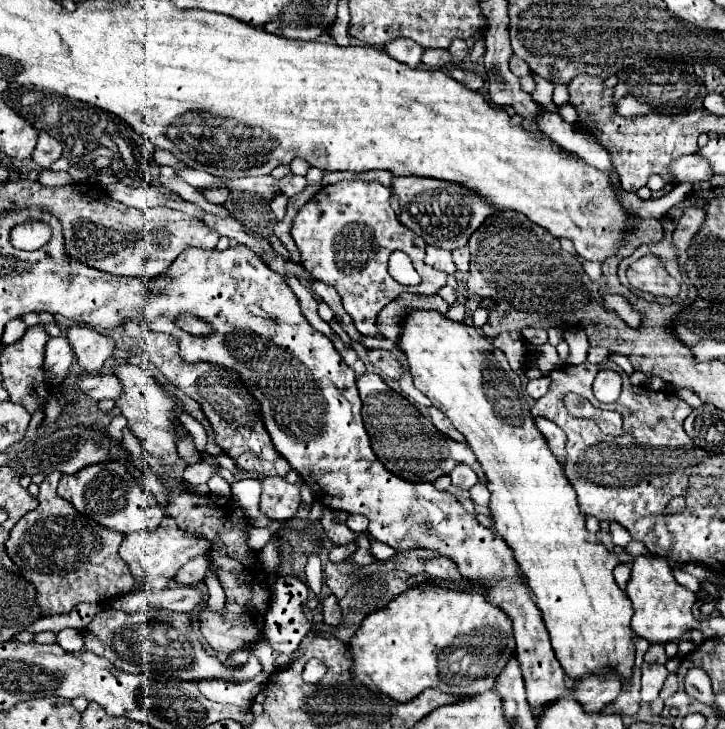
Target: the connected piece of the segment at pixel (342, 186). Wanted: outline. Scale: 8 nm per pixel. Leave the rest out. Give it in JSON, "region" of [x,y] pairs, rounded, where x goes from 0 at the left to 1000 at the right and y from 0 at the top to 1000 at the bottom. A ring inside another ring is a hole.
{"region":[[[484,247],[484,250],[465,250],[457,255],[446,255],[407,296],[404,302],[404,329],[415,346],[415,362],[421,365],[423,373],[429,373],[437,384],[459,392],[470,412],[473,412],[473,422],[479,425],[479,431],[487,436],[492,453],[501,461],[523,461],[520,450],[517,450],[517,436],[523,431],[523,425],[528,420],[534,420],[539,412],[545,412],[548,406],[553,406],[556,401],[567,401],[567,403],[603,403],[603,398],[608,392],[614,392],[617,376],[608,370],[600,370],[594,365],[589,365],[586,357],[586,329],[567,321],[564,313],[553,310],[550,302],[545,299],[545,291],[537,280],[537,266],[534,258],[526,255],[523,250],[503,250],[503,247]],[[542,343],[556,343],[561,346],[561,351],[567,354],[572,370],[578,373],[578,379],[583,381],[581,390],[575,392],[556,392],[550,387],[545,387],[537,373],[534,373],[534,359],[537,359],[537,348]]]}

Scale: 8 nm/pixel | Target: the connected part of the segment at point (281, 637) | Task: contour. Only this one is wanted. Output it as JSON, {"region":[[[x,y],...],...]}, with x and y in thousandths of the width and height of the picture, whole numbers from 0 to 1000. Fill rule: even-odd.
{"region":[[[388,790],[379,801],[379,818],[374,823],[374,834],[368,837],[363,861],[368,872],[363,878],[382,894],[382,897],[404,897],[415,881],[415,875],[429,864],[432,853],[421,848],[418,831],[423,826],[423,804],[407,790]]]}

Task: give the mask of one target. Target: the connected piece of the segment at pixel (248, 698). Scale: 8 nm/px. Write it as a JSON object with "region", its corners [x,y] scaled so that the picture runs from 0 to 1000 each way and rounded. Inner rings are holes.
{"region":[[[363,925],[338,933],[338,936],[321,936],[321,933],[277,933],[274,947],[283,957],[302,966],[321,966],[332,974],[343,974],[349,957],[357,947],[363,947],[363,938],[368,930]]]}

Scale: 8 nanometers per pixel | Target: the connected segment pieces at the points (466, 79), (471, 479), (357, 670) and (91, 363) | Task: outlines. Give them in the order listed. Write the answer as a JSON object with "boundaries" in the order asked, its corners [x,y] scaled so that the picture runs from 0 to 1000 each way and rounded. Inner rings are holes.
{"boundaries":[[[[625,96],[622,104],[625,104],[630,112],[636,112],[639,118],[650,121],[650,123],[663,123],[663,121],[666,121],[666,107],[663,107],[661,102],[650,99],[650,96]]],[[[636,636],[636,639],[630,639],[622,650],[622,658],[625,658],[625,667],[628,669],[636,669],[636,672],[650,672],[661,658],[658,658],[658,650],[650,645],[650,642],[644,642],[641,636]]],[[[581,801],[539,823],[534,834],[509,842],[484,875],[479,892],[487,905],[487,933],[559,966],[589,944],[606,944],[628,955],[652,955],[677,947],[686,925],[710,892],[710,878],[699,842],[674,829],[658,809],[619,809],[614,804]]],[[[101,447],[90,455],[90,461],[106,486],[109,502],[120,513],[134,513],[159,480],[159,466],[150,458],[139,458],[120,447]]]]}

